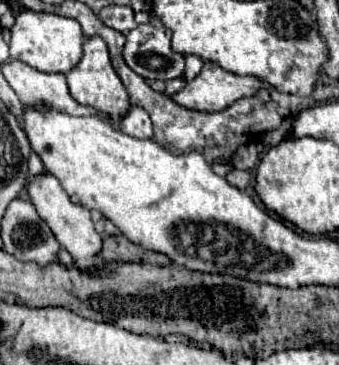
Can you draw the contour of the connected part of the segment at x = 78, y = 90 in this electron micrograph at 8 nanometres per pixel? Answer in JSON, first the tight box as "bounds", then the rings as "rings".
{"bounds":[67,36,131,122],"rings":[[[93,36],[93,38],[85,38],[83,42],[83,58],[81,62],[67,74],[67,86],[71,90],[71,96],[85,106],[95,108],[97,112],[105,114],[107,118],[111,118],[113,122],[119,122],[121,118],[125,118],[125,114],[129,112],[131,104],[129,104],[129,96],[125,86],[121,84],[121,78],[117,76],[117,72],[111,66],[109,60],[109,52],[107,52],[107,44]]]}

